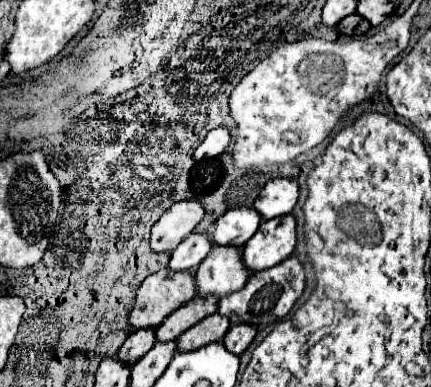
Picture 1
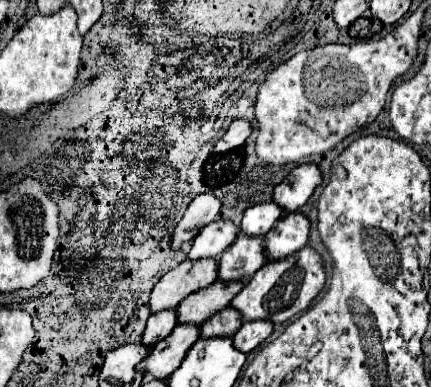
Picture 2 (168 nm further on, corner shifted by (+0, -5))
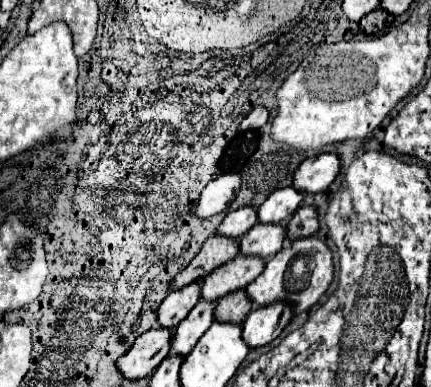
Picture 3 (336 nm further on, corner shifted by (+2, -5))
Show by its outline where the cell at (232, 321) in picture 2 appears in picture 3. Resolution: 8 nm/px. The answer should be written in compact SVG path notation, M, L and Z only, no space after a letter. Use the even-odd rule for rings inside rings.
M237 290L233 294L223 296L217 302L215 320L231 322L231 324L243 324L243 320L251 312L251 308L253 308L253 304L251 304L249 296L245 296L245 290Z

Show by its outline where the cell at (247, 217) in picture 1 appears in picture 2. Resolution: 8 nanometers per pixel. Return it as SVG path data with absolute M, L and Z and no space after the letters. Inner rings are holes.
M275 202L257 204L243 212L239 228L241 232L247 232L247 236L263 236L273 228L273 224L281 218L281 214L283 210Z

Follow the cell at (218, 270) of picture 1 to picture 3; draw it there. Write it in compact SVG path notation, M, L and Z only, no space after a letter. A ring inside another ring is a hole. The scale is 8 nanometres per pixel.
M257 222L249 232L239 238L243 254L271 258L283 248L285 242L285 224L261 224Z

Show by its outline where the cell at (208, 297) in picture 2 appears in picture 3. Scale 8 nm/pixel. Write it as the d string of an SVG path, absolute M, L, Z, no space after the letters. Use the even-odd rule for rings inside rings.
M239 254L233 260L215 268L203 280L201 298L203 300L219 300L219 298L223 298L235 290L241 290L247 284L251 284L263 272L263 268L265 268L263 258Z

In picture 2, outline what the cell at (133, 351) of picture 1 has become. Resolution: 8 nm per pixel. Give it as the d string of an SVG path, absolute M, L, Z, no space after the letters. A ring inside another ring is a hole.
M163 310L163 312L157 312L157 314L149 316L147 328L145 328L143 336L141 336L141 344L155 346L163 338L167 338L167 334L175 328L175 324L177 324L175 310Z

